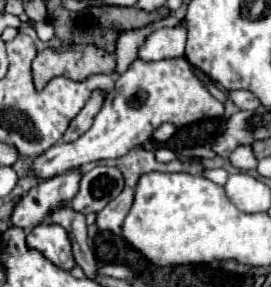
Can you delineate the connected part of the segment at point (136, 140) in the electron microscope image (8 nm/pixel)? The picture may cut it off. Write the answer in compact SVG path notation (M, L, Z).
M185 58L159 60L159 62L143 62L135 60L125 74L121 74L115 82L115 90L103 102L103 108L95 116L93 126L75 142L57 142L41 156L33 158L29 168L31 176L47 180L67 170L79 168L87 162L103 160L103 158L119 158L129 150L141 146L151 138L151 134L165 122L187 126L199 122L203 118L221 118L223 104L213 98L207 86L199 80L199 76L191 70L191 64Z

